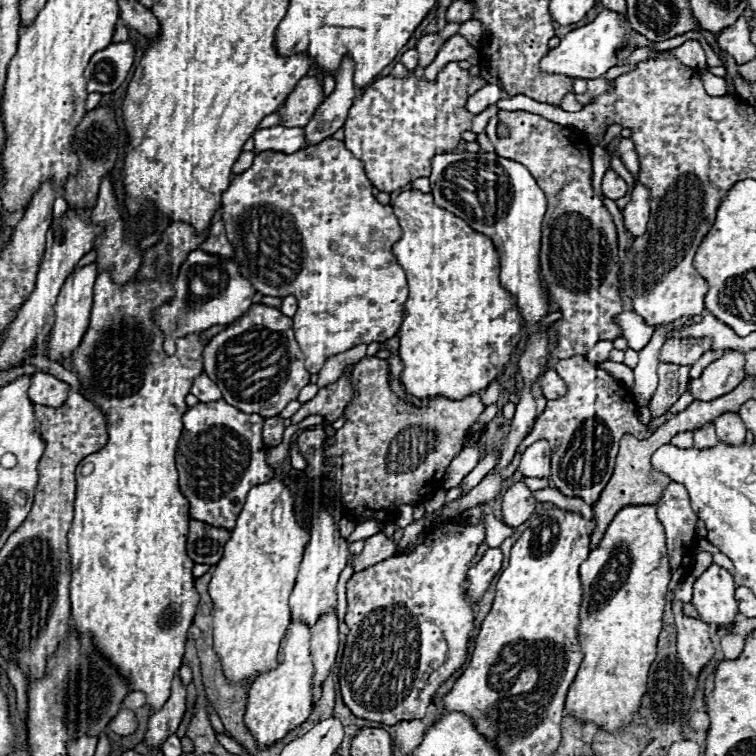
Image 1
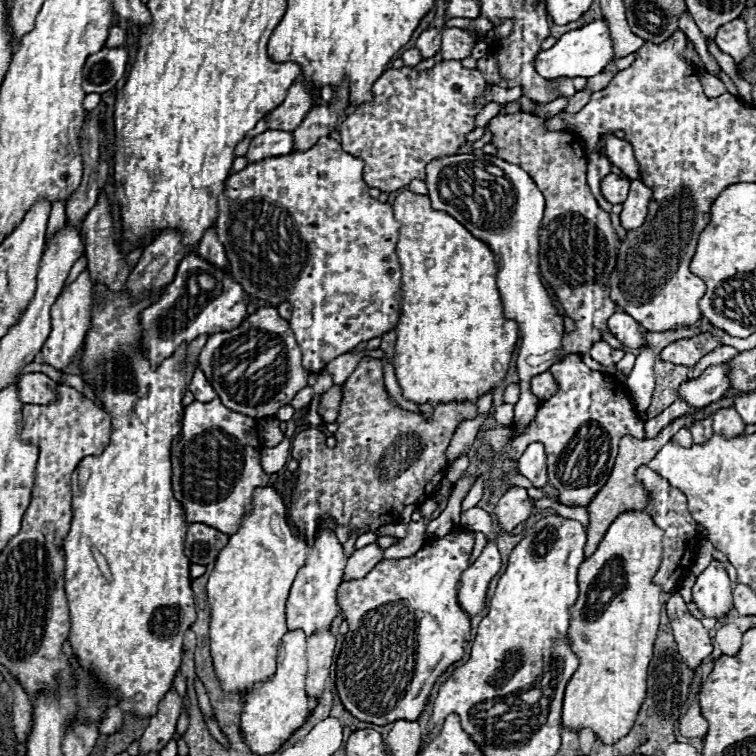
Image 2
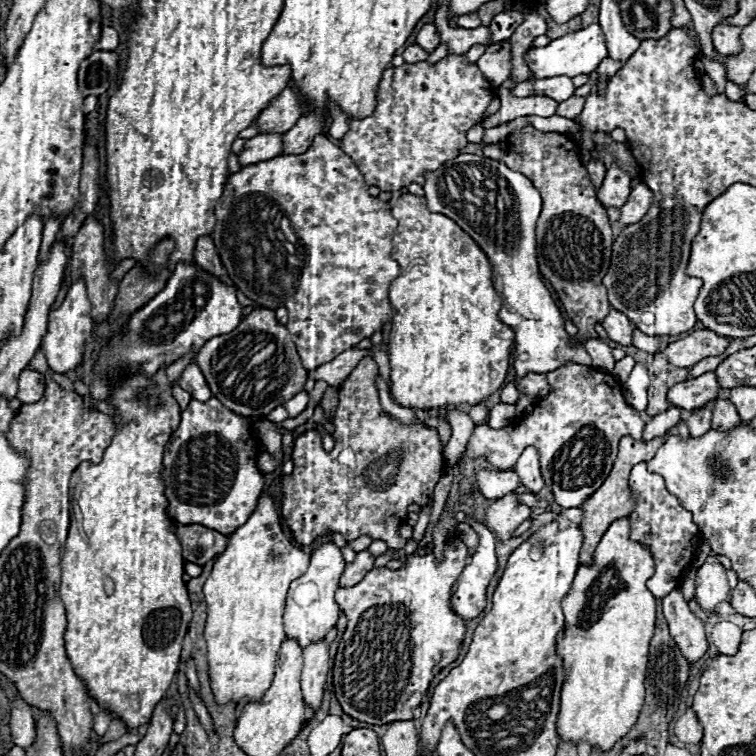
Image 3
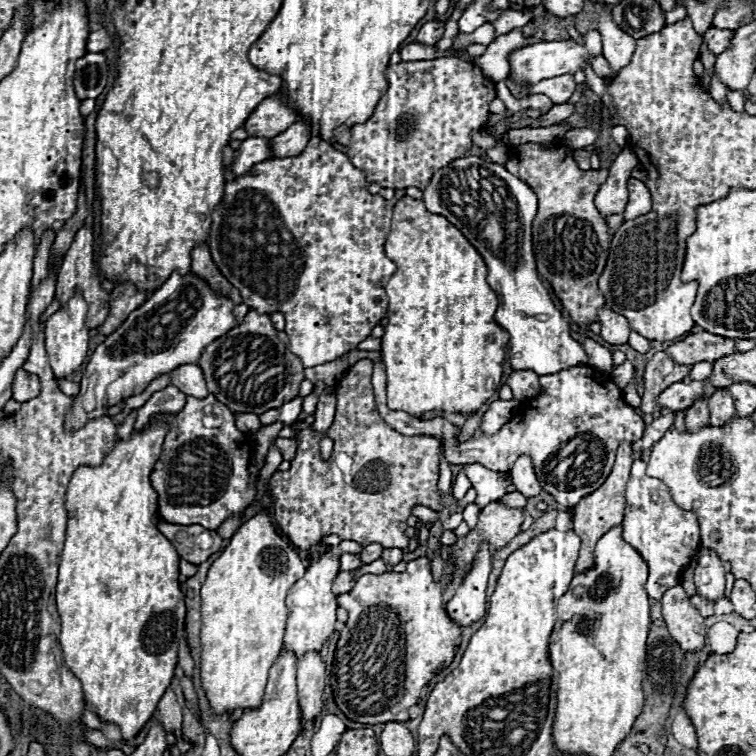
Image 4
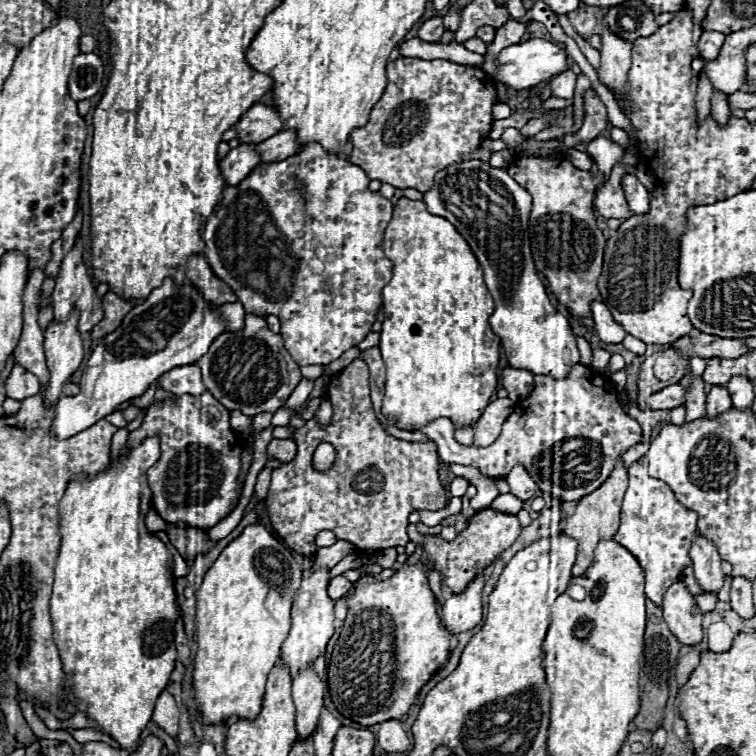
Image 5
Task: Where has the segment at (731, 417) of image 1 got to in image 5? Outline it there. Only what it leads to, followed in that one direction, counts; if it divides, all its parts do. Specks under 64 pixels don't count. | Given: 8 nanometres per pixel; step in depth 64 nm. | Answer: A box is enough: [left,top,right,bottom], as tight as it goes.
[706,386,732,418]

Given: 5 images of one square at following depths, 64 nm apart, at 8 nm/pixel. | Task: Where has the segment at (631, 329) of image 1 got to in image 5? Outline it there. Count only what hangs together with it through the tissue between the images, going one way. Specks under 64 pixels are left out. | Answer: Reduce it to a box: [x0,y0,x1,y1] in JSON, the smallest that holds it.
[590,302,626,344]

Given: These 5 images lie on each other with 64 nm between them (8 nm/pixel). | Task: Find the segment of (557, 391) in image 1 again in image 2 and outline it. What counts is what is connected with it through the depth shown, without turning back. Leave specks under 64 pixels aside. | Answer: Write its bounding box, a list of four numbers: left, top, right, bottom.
[530,372,558,402]

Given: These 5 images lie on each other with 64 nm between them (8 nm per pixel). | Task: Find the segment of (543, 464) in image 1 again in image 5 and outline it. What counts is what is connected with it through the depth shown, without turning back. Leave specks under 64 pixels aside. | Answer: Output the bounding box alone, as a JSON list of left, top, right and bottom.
[504,466,538,502]

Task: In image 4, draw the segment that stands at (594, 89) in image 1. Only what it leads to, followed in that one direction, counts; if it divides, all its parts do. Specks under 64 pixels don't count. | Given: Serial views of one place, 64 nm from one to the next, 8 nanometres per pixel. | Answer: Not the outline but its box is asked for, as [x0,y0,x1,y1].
[532,104,574,128]

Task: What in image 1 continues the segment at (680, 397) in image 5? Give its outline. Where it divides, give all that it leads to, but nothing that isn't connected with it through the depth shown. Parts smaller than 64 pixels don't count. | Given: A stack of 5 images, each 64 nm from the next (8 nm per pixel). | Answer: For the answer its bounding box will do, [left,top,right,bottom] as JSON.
[688,350,744,400]

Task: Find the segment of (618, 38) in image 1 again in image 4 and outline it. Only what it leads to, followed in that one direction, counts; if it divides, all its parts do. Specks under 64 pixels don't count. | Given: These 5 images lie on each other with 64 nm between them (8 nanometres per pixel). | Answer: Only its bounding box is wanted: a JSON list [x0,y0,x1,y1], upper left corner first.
[508,30,602,86]

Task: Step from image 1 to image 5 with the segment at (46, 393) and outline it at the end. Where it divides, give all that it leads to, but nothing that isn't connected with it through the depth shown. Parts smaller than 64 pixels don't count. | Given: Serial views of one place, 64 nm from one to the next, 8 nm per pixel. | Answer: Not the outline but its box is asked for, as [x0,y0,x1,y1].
[4,364,40,400]

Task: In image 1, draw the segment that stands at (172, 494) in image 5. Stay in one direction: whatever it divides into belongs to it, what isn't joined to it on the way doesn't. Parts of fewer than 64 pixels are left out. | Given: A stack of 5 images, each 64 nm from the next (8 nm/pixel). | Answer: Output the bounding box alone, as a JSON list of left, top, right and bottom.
[176,400,274,532]

